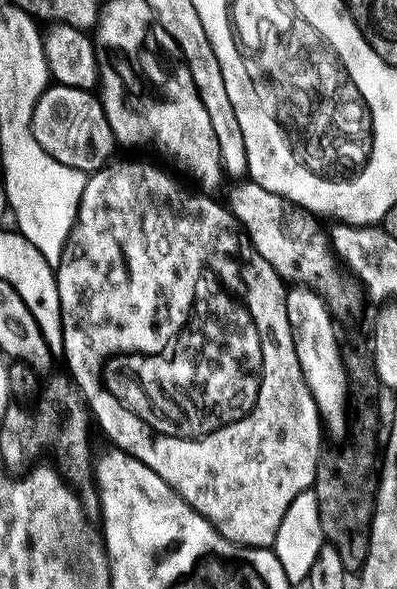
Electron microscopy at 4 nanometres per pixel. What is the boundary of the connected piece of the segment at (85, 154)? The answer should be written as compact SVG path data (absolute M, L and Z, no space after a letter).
M50 84L47 90L45 87L39 93L35 110L30 113L30 130L36 136L36 144L40 144L48 156L60 160L60 164L87 172L96 170L100 162L90 155L90 148L94 134L94 110L96 114L97 106L97 99L89 90L57 84Z

